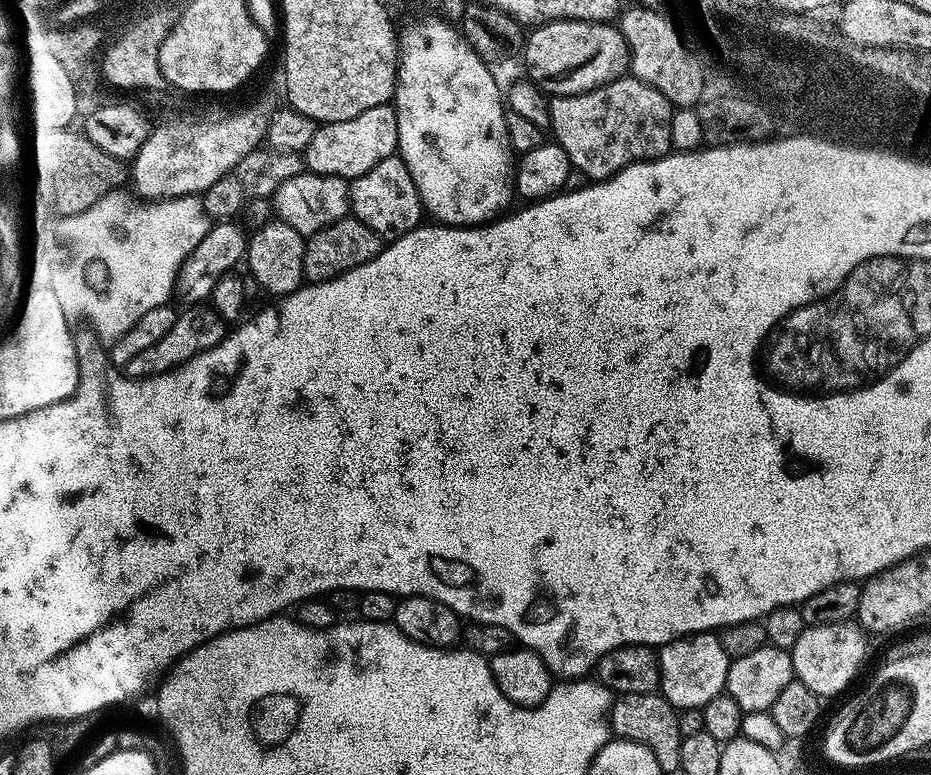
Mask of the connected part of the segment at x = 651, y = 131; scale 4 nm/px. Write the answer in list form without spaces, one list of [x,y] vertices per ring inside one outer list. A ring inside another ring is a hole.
[[[625,74],[620,77],[619,80],[610,82],[609,84],[603,84],[601,88],[595,88],[589,92],[583,92],[577,96],[557,96],[551,101],[550,104],[550,132],[554,135],[555,143],[562,146],[562,150],[566,150],[566,154],[570,158],[573,169],[588,176],[589,181],[603,182],[610,179],[615,172],[620,172],[626,166],[631,164],[639,164],[641,160],[658,160],[662,156],[667,156],[673,151],[672,143],[670,142],[670,118],[674,107],[670,101],[666,99],[656,88],[649,85],[646,81],[639,80],[638,77],[633,74]]]

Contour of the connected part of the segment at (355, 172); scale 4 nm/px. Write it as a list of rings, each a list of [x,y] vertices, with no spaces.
[[[386,103],[374,106],[374,110],[366,110],[366,114],[358,114],[358,118],[350,118],[346,122],[320,124],[306,149],[306,168],[307,171],[317,172],[323,176],[355,178],[378,166],[382,158],[393,156],[397,148],[396,109],[391,103]]]

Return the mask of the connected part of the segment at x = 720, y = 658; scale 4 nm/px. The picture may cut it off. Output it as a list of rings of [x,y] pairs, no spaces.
[[[715,631],[694,632],[691,636],[679,636],[659,649],[660,687],[659,695],[665,696],[677,710],[703,708],[710,698],[725,691],[730,658],[722,650],[722,642]]]

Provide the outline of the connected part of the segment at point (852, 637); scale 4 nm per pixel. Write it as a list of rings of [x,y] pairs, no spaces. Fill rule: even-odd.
[[[839,622],[832,624],[814,624],[805,627],[794,642],[792,656],[795,679],[801,680],[816,696],[827,698],[836,696],[848,688],[848,683],[860,672],[864,664],[864,655],[868,652],[866,633],[859,623]]]

